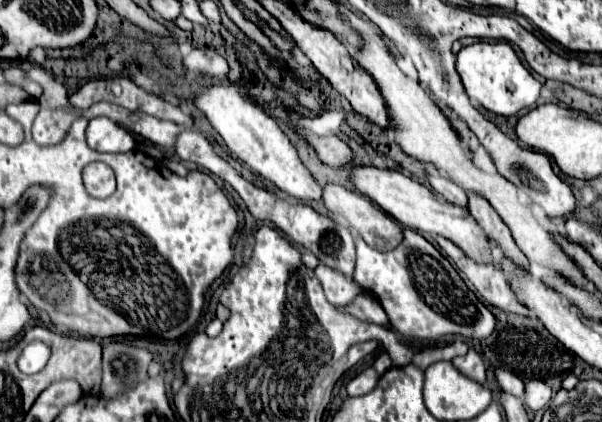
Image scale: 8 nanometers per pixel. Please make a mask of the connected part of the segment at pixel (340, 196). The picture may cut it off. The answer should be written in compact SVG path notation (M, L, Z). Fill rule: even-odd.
M326 185L324 187L324 205L342 215L348 225L370 245L370 247L376 247L378 251L392 251L396 249L402 241L404 241L404 235L402 235L402 227L396 223L396 219L392 219L388 213L384 213L380 207L376 207L376 203L372 203L368 197L364 197L362 193L352 193L340 185Z

